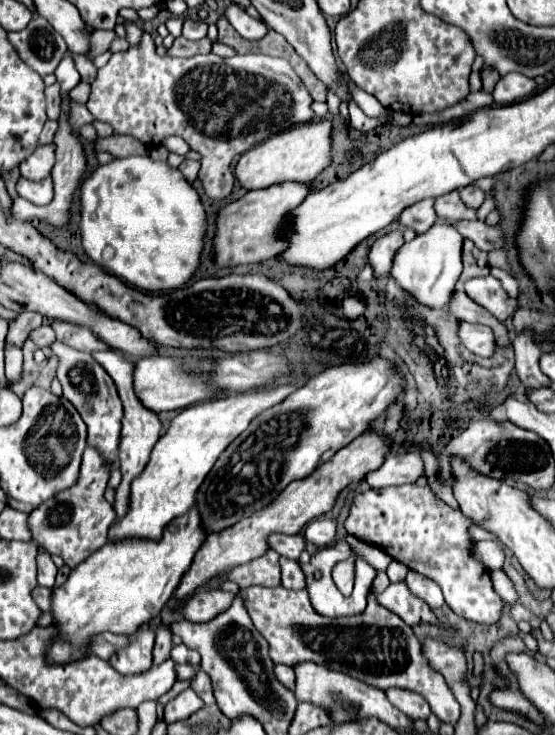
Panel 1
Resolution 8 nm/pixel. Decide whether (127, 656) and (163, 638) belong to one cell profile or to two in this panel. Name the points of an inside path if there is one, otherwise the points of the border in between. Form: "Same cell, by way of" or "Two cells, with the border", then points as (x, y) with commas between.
Two cells, with the border (153, 664), (152, 651), (155, 643), (155, 631)

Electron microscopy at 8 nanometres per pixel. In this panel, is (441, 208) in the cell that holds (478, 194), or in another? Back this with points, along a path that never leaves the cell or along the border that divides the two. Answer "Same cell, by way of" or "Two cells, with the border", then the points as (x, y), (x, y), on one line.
Two cells, with the border (459, 190), (461, 200), (466, 205), (469, 205), (473, 208), (477, 208)

